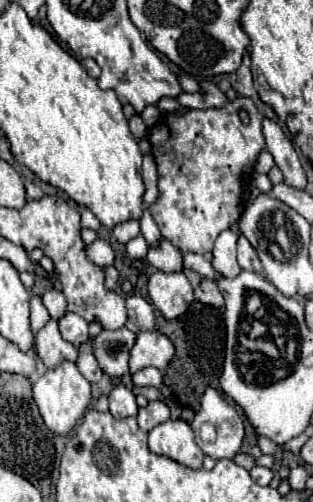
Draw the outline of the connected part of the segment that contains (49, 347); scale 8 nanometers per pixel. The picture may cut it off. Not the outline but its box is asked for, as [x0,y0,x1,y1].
[36,320,78,368]

